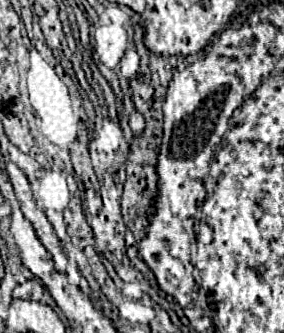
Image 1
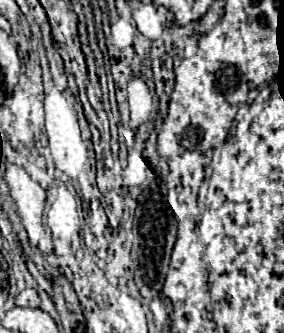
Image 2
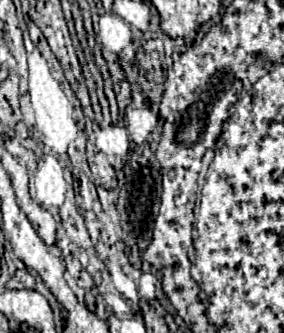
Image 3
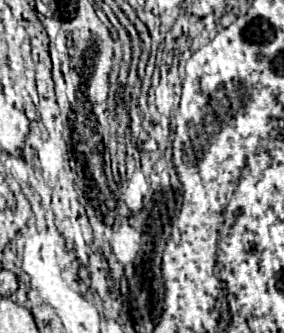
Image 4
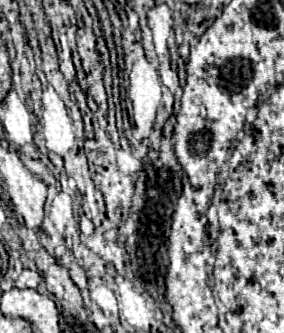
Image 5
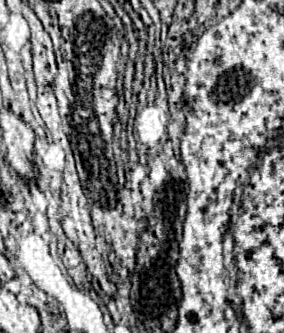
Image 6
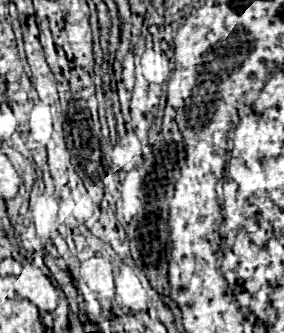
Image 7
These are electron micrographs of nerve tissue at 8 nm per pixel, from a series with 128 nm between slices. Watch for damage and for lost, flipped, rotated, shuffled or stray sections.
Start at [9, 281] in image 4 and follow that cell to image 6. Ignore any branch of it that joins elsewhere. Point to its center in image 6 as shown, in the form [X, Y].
[5, 272]

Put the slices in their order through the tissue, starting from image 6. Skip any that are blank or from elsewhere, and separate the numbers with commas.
6, 4, 7, 5, 2, 3, 1

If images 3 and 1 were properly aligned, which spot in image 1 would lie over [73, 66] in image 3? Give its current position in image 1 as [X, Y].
[78, 73]

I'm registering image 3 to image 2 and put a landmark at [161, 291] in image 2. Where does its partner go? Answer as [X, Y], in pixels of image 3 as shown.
[152, 265]

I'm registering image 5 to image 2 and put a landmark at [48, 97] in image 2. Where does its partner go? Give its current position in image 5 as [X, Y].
[40, 82]

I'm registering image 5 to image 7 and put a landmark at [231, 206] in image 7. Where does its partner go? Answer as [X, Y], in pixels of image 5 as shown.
[235, 232]

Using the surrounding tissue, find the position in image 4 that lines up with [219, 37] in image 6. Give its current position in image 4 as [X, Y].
[225, 47]

